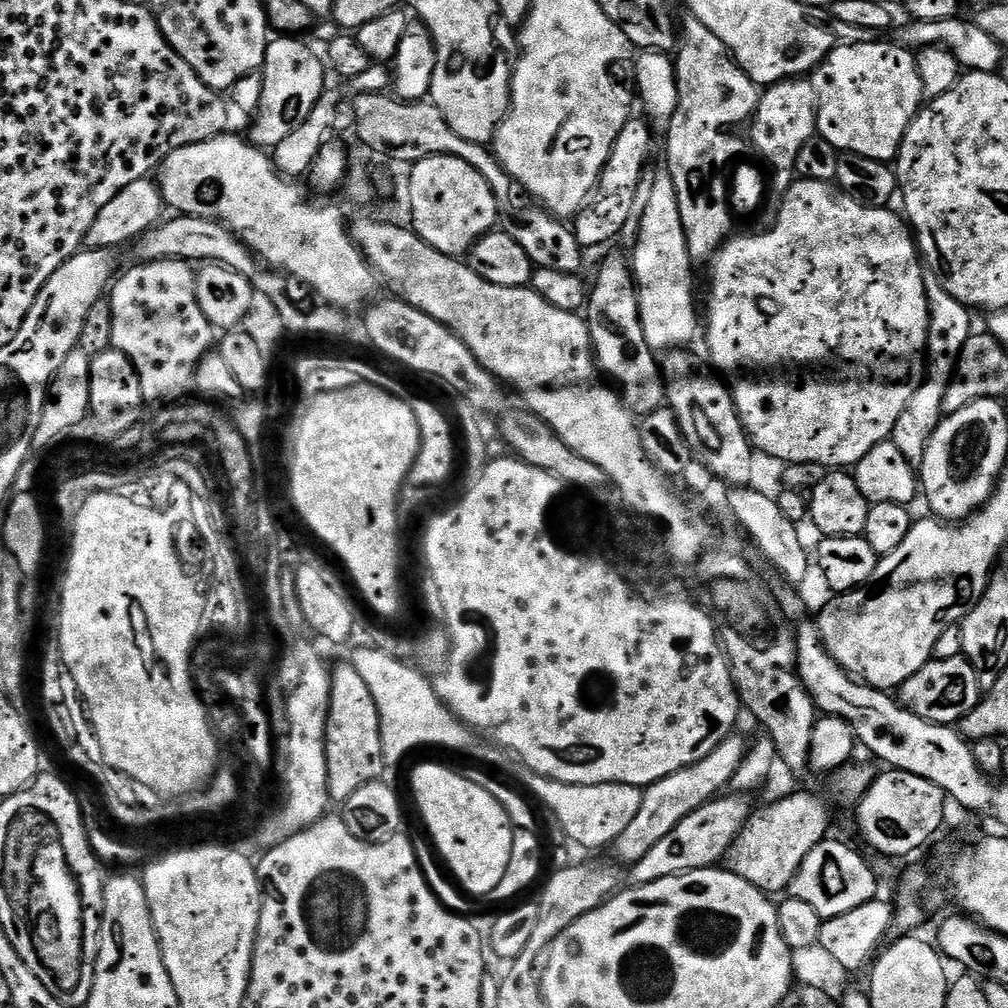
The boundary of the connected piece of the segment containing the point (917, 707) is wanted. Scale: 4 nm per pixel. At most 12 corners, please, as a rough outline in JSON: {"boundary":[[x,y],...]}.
{"boundary":[[963,655],[931,659],[898,689],[918,718],[959,725],[980,700]]}

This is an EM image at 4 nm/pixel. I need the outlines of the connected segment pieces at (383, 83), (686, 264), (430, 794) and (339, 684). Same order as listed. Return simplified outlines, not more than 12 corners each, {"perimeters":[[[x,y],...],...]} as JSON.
{"perimeters":[[[387,65],[353,80],[325,81],[320,103],[272,150],[281,175],[305,175],[333,129],[334,112],[353,95],[385,93]],[[667,170],[630,253],[650,349],[700,330],[694,261]],[[412,772],[416,808],[455,883],[491,897],[516,829],[471,775]],[[348,660],[332,668],[328,795],[386,770],[378,708]]]}

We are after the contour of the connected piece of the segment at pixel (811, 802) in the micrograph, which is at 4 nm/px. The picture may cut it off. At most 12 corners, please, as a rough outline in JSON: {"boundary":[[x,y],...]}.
{"boundary":[[796,792],[753,811],[726,867],[759,892],[785,891],[828,835]]}

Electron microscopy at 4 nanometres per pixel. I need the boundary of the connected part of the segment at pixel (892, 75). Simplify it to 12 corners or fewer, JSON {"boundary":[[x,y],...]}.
{"boundary":[[840,42],[811,73],[816,130],[892,162],[922,107],[915,55]]}

